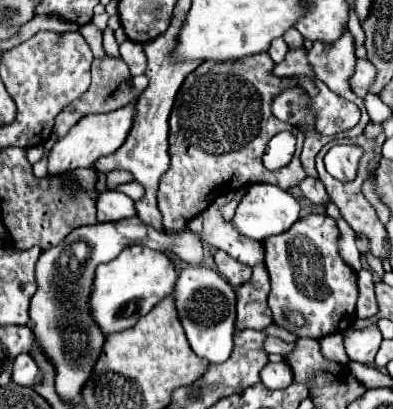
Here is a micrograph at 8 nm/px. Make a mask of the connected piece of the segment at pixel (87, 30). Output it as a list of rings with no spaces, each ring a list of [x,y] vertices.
[[[85,24],[79,28],[79,32],[87,38],[87,42],[91,42],[91,50],[95,54],[95,58],[103,56],[103,46],[101,46],[101,30],[95,28],[93,24]]]

